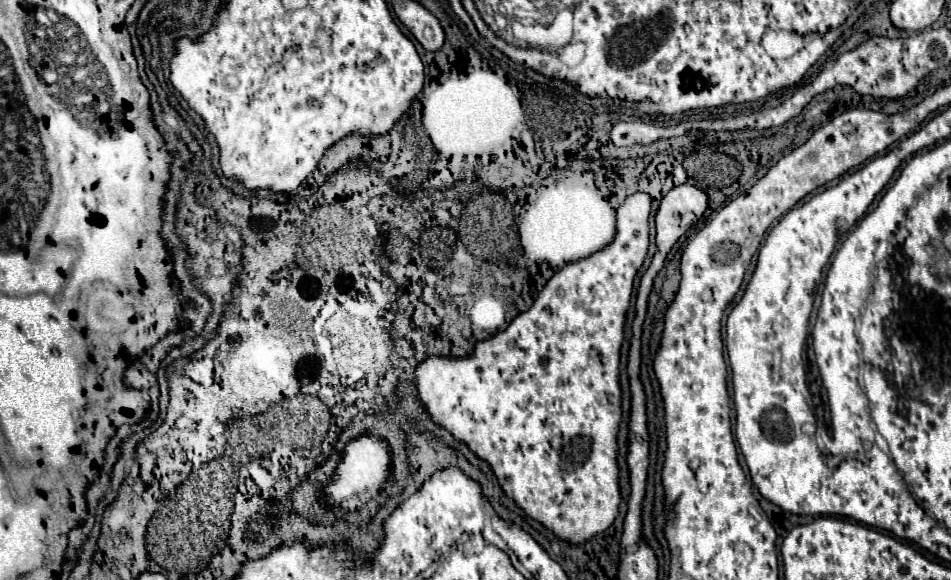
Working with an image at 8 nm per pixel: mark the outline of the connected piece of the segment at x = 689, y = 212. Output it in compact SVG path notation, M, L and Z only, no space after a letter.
M682 184L682 186L676 186L672 188L662 200L660 200L660 206L656 210L656 246L658 246L658 252L654 254L648 270L644 272L642 280L640 280L640 288L638 288L638 294L636 294L636 314L634 314L634 330L640 330L642 328L642 320L646 316L646 304L648 304L648 294L652 290L652 282L654 282L654 276L658 274L658 270L662 268L670 248L674 246L674 242L704 214L708 206L708 198L702 190L698 190L696 186L690 186L690 184Z

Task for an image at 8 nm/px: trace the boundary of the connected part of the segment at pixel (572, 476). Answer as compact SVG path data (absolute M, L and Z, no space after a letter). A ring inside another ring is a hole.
M642 192L628 196L626 202L616 210L616 238L602 250L594 252L592 256L568 262L562 270L558 270L548 280L548 284L544 286L540 296L530 306L530 310L518 314L506 330L498 332L496 336L492 336L488 340L476 342L474 350L466 358L428 356L414 370L414 386L416 386L420 402L428 410L430 420L434 424L450 430L450 434L458 442L464 442L472 454L476 454L480 460L484 460L492 468L500 488L506 492L508 498L512 498L516 502L516 506L520 506L526 512L526 516L540 522L556 538L560 538L568 544L582 544L582 542L594 538L596 534L604 532L618 514L620 486L618 486L618 466L616 466L616 434L618 434L618 422L622 416L618 364L620 364L620 346L624 340L624 320L626 320L624 316L626 316L626 310L630 304L632 282L634 282L634 276L636 276L638 268L642 266L642 262L646 258L646 250L648 250L648 216L650 216L650 196L642 194ZM592 350L596 352L598 360L592 360L592 356L590 356Z

